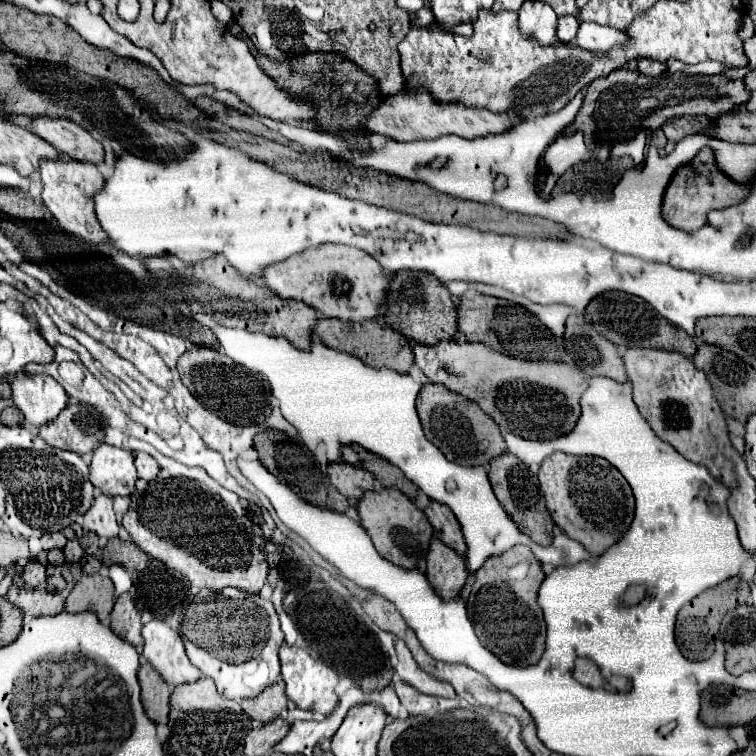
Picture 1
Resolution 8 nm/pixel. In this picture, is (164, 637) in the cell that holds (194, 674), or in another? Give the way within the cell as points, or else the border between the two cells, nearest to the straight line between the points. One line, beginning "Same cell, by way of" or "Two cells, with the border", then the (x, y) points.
Same cell, by way of (174, 661)

